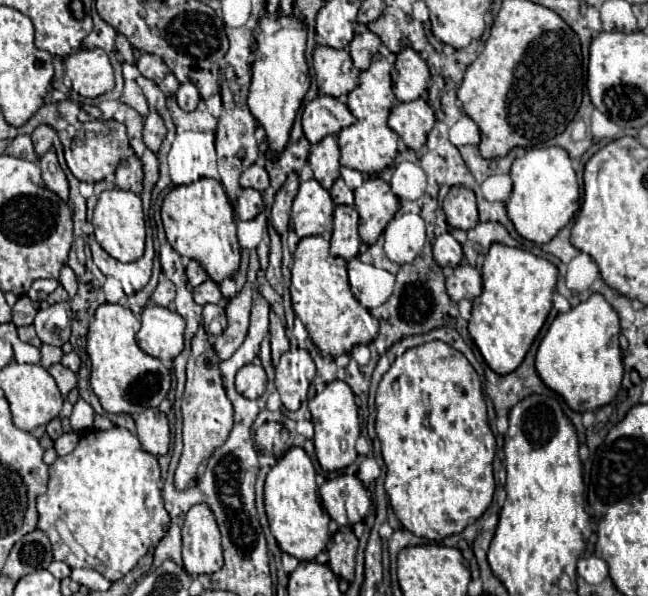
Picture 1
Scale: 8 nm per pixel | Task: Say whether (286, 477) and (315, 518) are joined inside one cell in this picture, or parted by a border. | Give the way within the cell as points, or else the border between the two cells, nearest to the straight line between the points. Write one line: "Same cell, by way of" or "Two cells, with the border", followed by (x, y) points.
Same cell, by way of (300, 501)

